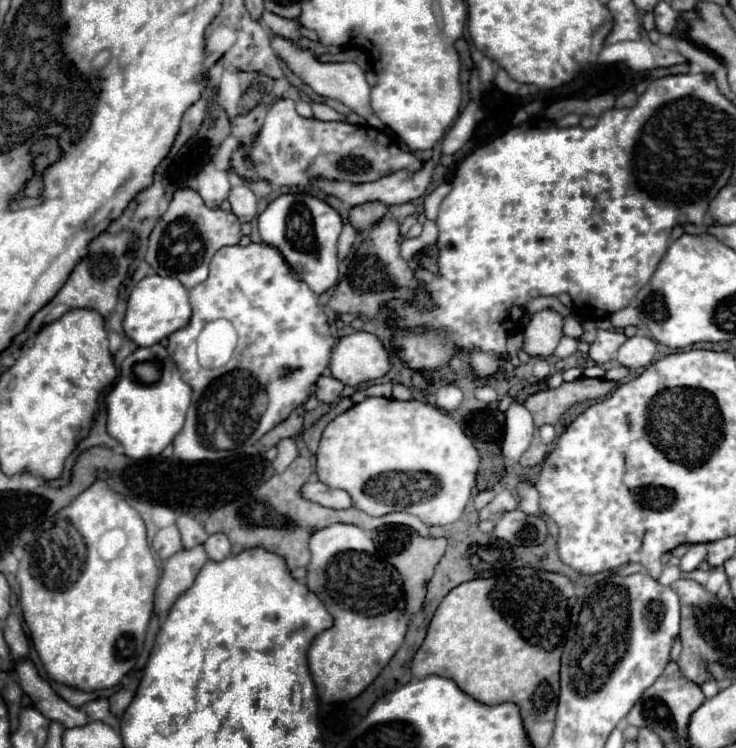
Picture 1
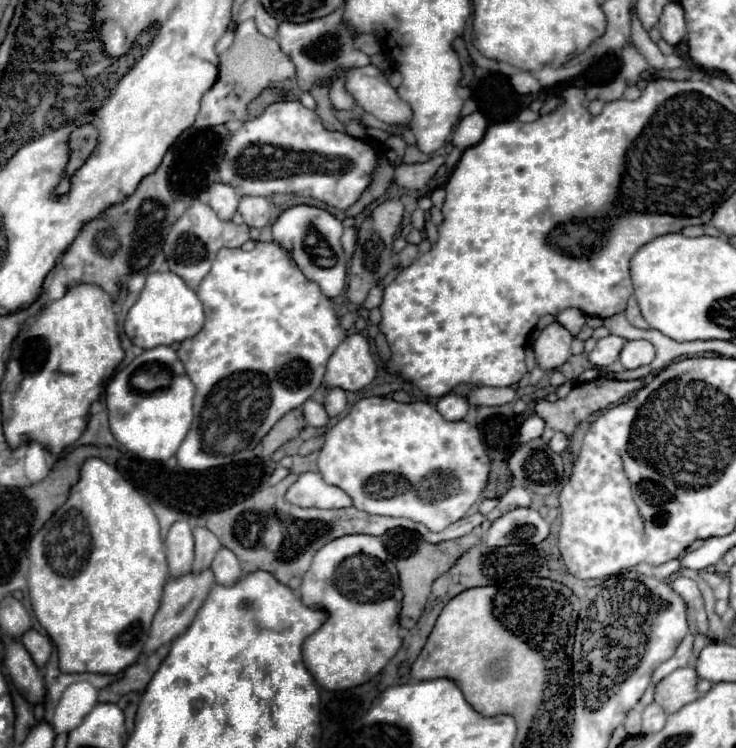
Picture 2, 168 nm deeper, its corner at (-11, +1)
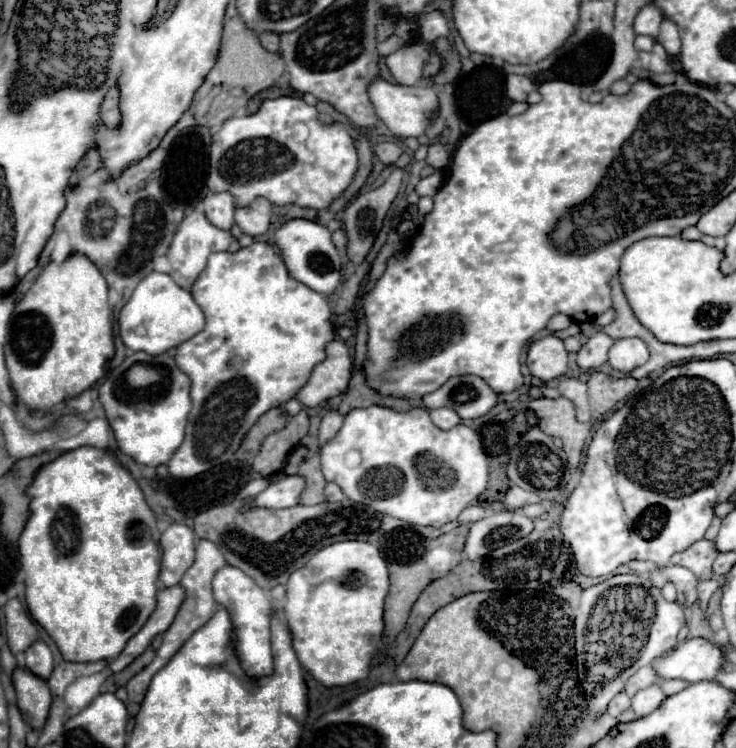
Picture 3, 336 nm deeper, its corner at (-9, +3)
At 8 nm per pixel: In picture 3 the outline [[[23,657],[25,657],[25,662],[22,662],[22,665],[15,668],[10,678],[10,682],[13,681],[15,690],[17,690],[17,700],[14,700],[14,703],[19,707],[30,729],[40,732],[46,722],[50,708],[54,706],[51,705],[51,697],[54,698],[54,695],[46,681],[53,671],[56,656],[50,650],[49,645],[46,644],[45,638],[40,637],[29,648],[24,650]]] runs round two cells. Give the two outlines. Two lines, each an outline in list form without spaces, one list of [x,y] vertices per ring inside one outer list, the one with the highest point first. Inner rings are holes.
[[[38,638],[29,648],[26,648],[22,654],[23,657],[25,657],[25,662],[22,662],[22,666],[47,681],[53,671],[56,656],[46,644],[45,638]]]
[[[20,665],[12,672],[11,681],[17,690],[17,700],[14,700],[14,703],[19,707],[30,729],[40,732],[46,722],[50,708],[54,706],[51,705],[51,697],[54,698],[54,695],[46,680],[39,678]]]

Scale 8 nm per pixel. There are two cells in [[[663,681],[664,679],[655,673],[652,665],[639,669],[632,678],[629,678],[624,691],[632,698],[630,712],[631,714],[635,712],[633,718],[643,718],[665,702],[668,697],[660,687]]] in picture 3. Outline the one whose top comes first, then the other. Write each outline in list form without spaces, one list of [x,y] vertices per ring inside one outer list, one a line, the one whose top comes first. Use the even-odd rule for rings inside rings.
[[[652,665],[646,666],[639,669],[632,678],[629,678],[624,691],[629,697],[632,697],[632,695],[635,695],[638,691],[644,690],[644,688],[649,688],[649,686],[653,685],[661,685],[663,681],[664,679],[658,677],[658,674],[655,673]]]
[[[653,685],[638,691],[631,698],[632,708],[630,712],[631,714],[635,712],[632,716],[638,719],[657,710],[657,707],[660,707],[661,703],[665,702],[668,697],[663,693],[660,685]]]

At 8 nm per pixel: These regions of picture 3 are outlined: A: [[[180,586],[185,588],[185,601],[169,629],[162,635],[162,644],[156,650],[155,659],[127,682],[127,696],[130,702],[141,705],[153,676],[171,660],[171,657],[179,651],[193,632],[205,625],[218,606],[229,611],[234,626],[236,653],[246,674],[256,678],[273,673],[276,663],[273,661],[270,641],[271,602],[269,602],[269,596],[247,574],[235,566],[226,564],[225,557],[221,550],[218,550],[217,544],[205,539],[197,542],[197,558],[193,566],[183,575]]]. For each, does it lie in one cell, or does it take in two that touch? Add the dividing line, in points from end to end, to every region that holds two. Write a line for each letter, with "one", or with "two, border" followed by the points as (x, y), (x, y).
A: two, border (226, 564), (212, 576), (211, 581), (211, 591), (218, 605)

